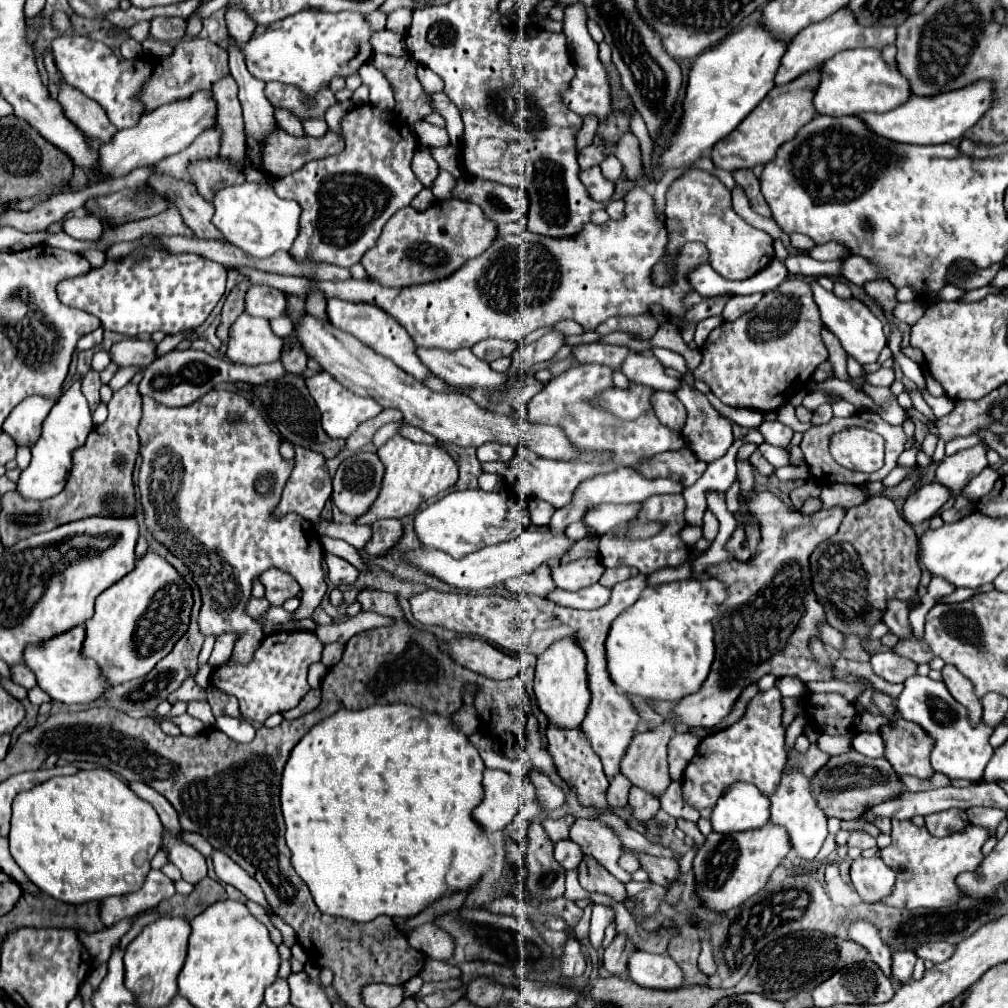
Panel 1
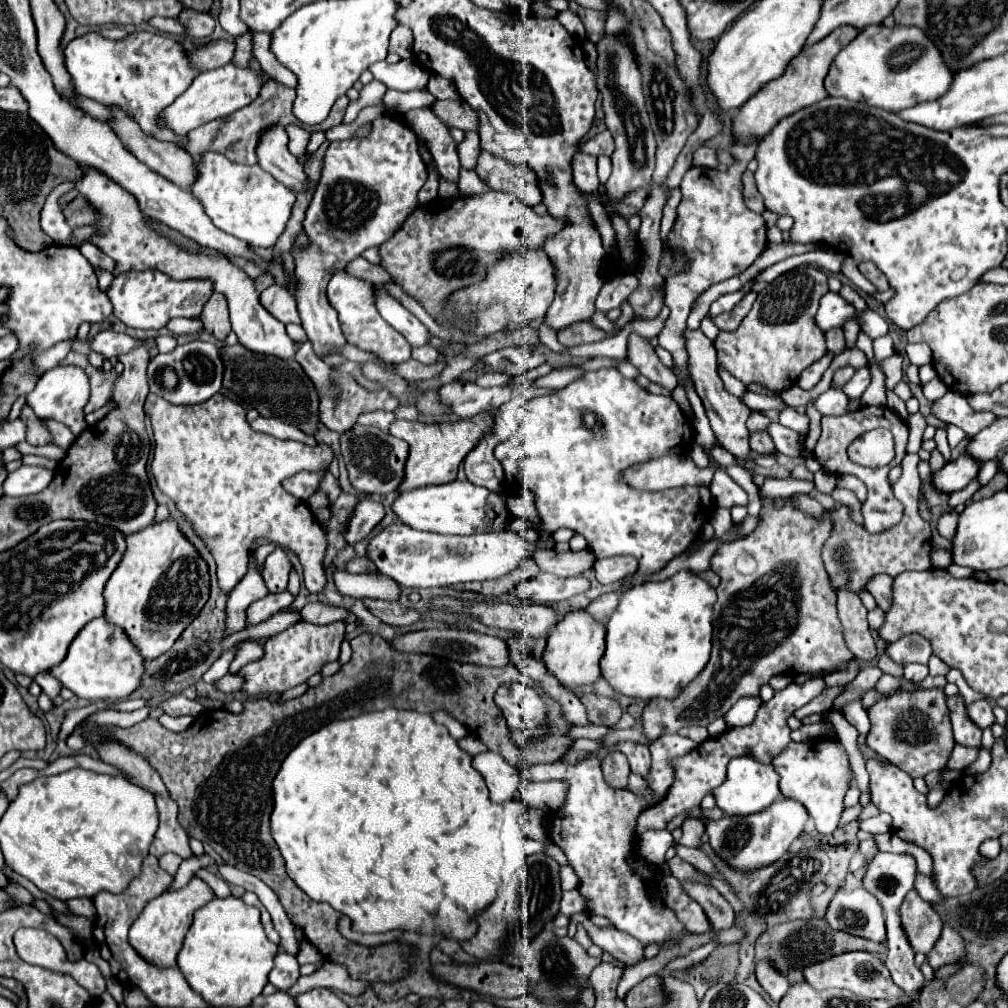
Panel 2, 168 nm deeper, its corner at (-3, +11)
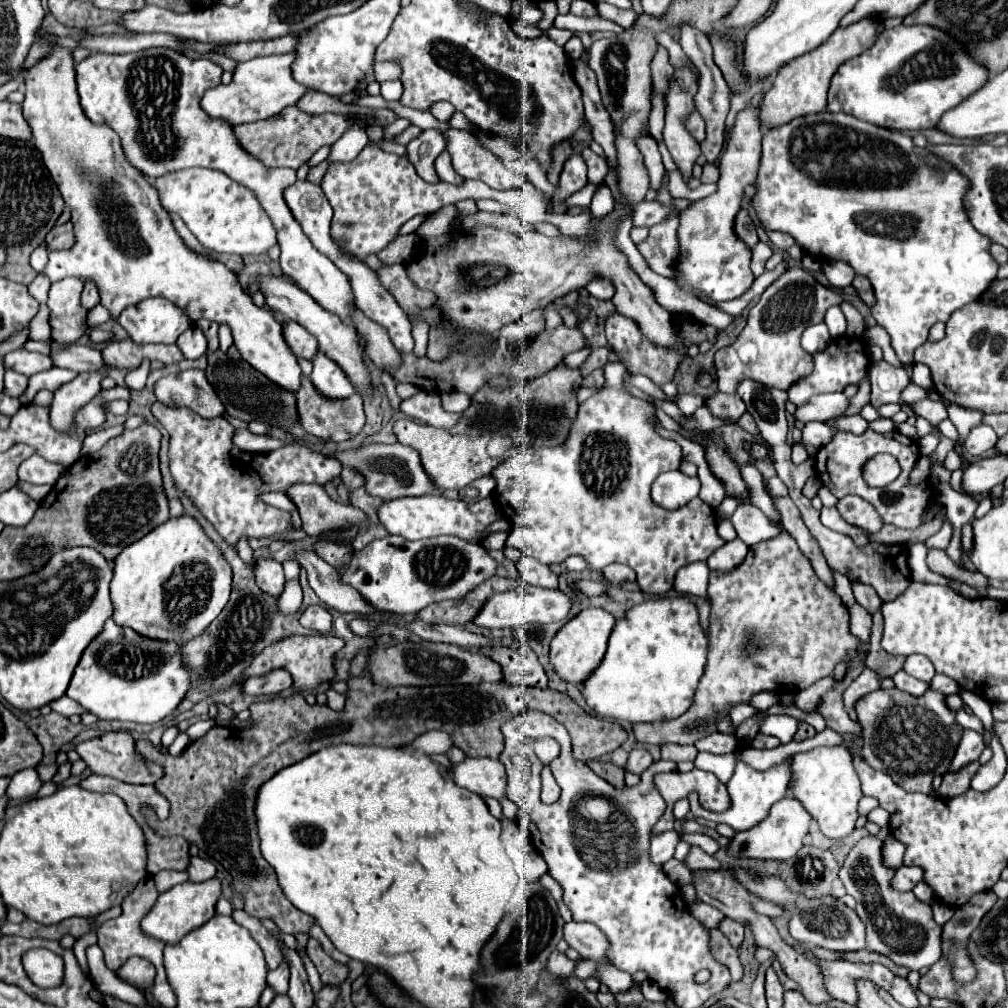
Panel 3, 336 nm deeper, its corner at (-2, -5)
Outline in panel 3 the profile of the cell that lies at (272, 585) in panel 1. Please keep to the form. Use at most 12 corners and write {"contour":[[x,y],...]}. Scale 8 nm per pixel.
{"contour":[[274,558],[256,560],[258,586],[270,596],[284,590],[284,570]]}

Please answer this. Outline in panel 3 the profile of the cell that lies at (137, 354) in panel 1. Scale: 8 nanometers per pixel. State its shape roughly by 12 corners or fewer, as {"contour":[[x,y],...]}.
{"contour":[[68,344],[54,348],[54,366],[74,372],[104,368],[96,348]]}

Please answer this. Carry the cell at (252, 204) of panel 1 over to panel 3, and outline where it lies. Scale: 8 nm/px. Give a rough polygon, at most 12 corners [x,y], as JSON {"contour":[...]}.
{"contour":[[206,168],[154,180],[160,204],[210,250],[264,254],[272,220]]}

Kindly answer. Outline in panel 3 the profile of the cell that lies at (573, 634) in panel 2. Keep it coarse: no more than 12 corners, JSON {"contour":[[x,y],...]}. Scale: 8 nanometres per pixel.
{"contour":[[586,608],[550,644],[550,662],[582,684],[602,662],[616,618]]}

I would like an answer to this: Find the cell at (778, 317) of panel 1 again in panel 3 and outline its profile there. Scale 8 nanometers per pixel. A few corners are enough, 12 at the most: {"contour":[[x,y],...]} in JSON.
{"contour":[[792,266],[716,352],[720,392],[788,390],[812,368],[802,332],[842,296]]}

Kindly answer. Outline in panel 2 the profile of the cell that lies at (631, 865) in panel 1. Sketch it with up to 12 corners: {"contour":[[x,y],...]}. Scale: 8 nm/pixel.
{"contour":[[667,830],[645,832],[637,842],[641,858],[663,864],[673,836]]}

